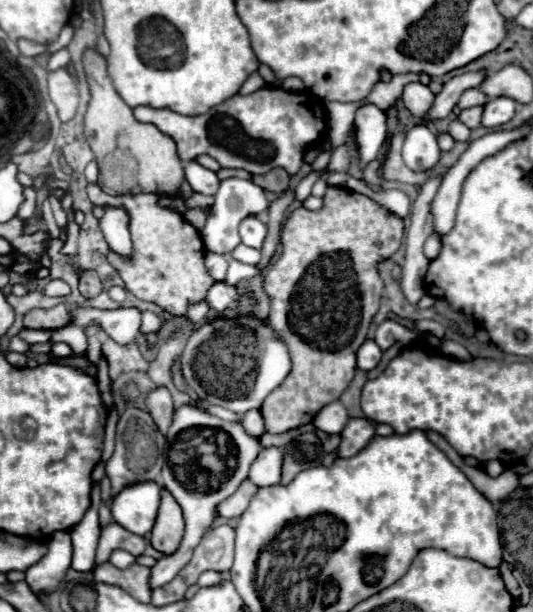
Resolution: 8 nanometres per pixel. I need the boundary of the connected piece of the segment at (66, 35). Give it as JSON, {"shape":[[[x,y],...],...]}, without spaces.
{"shape":[[[71,24],[65,25],[60,33],[59,38],[55,42],[53,42],[48,51],[55,52],[57,50],[66,47],[72,40],[73,34],[74,34],[74,28],[72,27],[72,25]]]}

